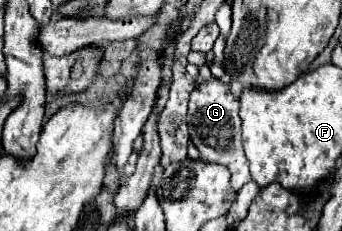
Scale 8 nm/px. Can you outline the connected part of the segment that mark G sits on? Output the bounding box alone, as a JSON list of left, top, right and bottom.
[188,79,250,191]

